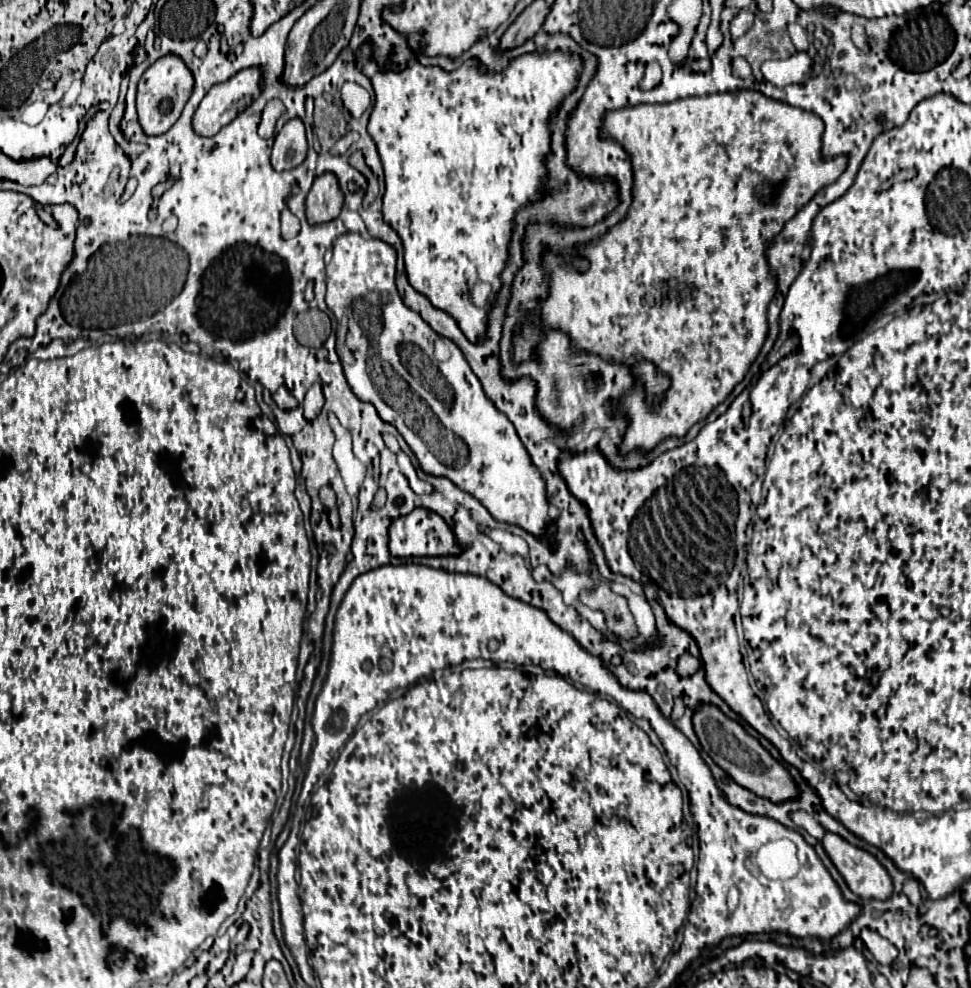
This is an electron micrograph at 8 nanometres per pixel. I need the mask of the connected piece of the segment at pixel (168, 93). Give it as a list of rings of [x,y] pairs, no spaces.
[[[167,55],[155,61],[141,77],[139,87],[137,87],[137,115],[139,115],[139,125],[143,127],[145,135],[163,135],[173,127],[173,123],[179,119],[187,99],[191,97],[193,91],[193,77],[191,71],[185,67],[185,63],[175,57]]]

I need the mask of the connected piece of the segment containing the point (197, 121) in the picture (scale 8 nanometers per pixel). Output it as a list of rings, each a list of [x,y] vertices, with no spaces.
[[[253,67],[237,73],[227,83],[213,85],[193,115],[193,131],[203,137],[217,135],[259,95],[259,79],[261,75]]]

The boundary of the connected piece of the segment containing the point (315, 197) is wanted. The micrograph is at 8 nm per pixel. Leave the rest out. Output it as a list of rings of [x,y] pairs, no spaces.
[[[323,173],[313,181],[307,195],[307,221],[325,223],[339,215],[343,207],[343,193],[333,173]]]

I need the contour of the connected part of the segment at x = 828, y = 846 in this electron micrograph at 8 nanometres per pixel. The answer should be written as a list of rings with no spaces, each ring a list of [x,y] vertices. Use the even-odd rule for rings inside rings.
[[[829,831],[821,843],[839,873],[845,877],[849,889],[863,901],[887,899],[891,895],[891,877],[871,853],[847,843],[839,835],[829,835]]]

